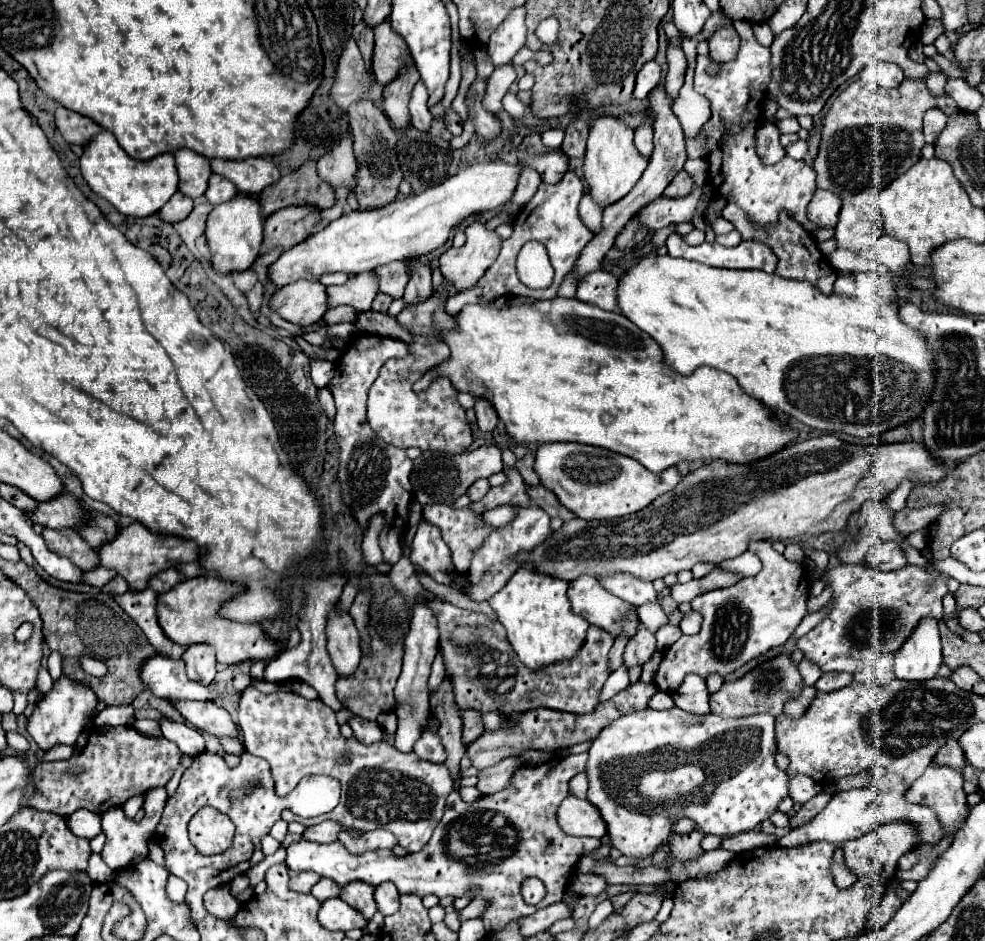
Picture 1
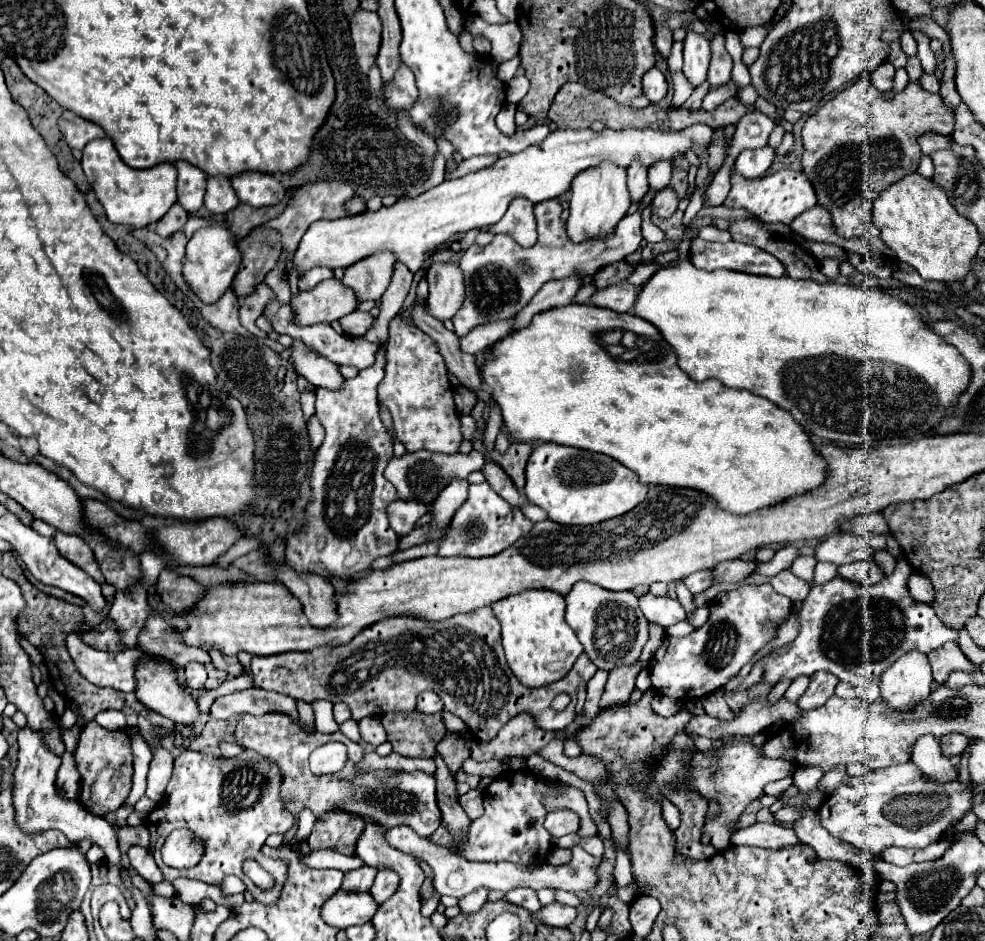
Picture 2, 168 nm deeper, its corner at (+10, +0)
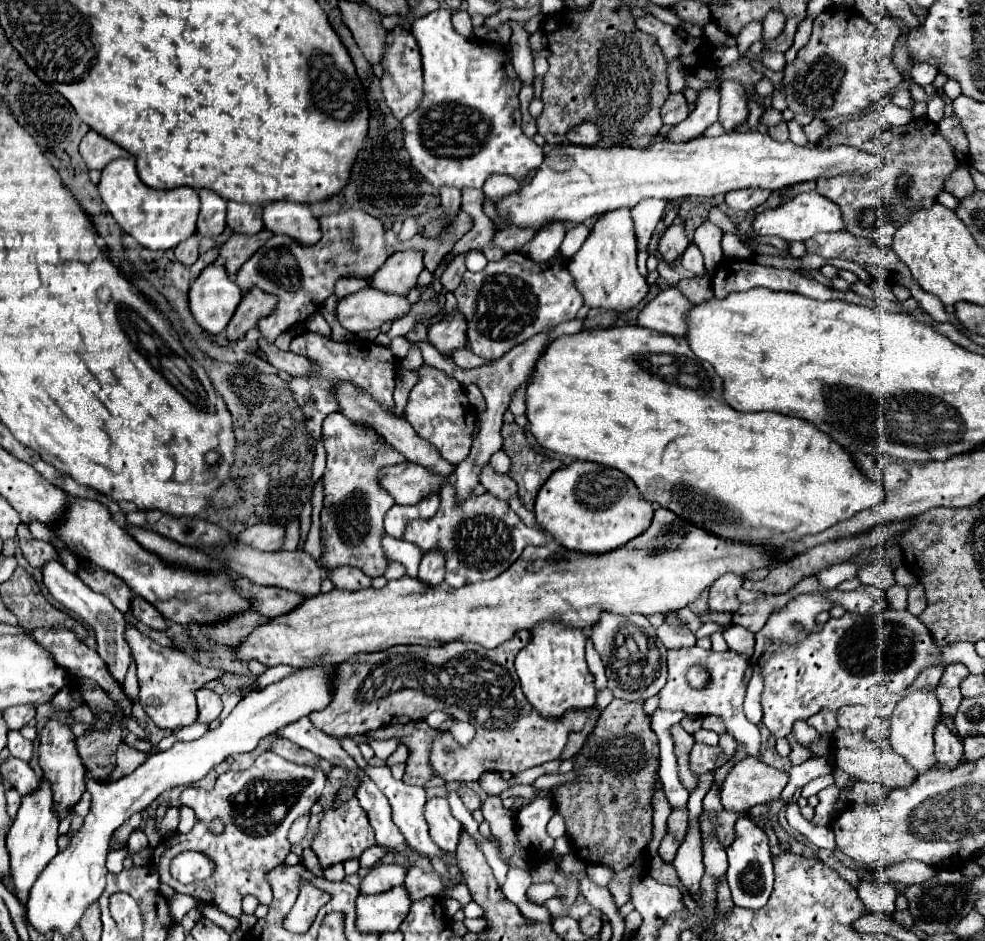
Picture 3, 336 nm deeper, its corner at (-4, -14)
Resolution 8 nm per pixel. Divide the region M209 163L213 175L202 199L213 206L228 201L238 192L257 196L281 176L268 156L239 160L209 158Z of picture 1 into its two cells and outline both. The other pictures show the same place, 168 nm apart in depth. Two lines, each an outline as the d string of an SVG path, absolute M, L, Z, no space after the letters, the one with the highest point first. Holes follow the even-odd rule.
M268 156L228 160L209 158L212 174L222 175L232 182L240 193L259 195L266 186L273 185L281 176Z
M213 174L208 180L208 186L202 199L214 206L235 197L238 192L239 189L229 179L222 177L222 175Z

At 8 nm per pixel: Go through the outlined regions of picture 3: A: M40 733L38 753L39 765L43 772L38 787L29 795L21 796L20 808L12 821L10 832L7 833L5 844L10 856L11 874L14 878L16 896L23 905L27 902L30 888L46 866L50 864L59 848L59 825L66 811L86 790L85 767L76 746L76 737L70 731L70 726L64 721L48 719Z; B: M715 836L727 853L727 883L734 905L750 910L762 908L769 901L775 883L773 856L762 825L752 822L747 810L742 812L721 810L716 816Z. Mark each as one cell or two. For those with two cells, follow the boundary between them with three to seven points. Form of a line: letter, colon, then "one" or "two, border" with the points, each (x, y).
A: two, border (44, 775), (51, 787), (54, 807), (60, 818)
B: two, border (739, 812), (732, 826), (734, 836), (725, 848)

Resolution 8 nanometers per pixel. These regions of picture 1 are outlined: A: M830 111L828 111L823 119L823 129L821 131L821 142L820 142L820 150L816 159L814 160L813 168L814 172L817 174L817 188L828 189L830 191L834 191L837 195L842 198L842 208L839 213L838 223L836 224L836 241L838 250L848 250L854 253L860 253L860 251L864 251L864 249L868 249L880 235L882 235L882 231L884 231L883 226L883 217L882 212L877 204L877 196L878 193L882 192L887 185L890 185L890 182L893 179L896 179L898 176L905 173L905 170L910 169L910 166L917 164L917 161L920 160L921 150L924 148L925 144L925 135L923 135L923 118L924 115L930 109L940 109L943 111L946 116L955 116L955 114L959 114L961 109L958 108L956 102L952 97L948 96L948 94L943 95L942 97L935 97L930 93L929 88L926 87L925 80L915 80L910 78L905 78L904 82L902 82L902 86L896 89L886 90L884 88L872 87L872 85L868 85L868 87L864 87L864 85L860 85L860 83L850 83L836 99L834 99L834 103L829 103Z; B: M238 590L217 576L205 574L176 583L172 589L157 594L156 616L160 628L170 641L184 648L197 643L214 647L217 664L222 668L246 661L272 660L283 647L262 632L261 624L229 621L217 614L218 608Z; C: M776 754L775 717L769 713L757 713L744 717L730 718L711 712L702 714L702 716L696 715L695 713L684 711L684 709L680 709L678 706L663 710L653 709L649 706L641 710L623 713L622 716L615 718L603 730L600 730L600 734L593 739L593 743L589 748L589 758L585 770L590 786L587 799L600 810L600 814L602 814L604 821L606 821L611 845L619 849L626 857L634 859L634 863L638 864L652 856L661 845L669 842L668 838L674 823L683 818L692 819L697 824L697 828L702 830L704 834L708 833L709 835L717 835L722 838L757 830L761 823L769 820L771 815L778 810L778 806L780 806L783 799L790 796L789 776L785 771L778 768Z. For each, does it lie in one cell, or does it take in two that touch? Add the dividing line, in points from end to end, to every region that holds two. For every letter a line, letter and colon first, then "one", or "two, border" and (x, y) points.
A: one
B: one
C: one

